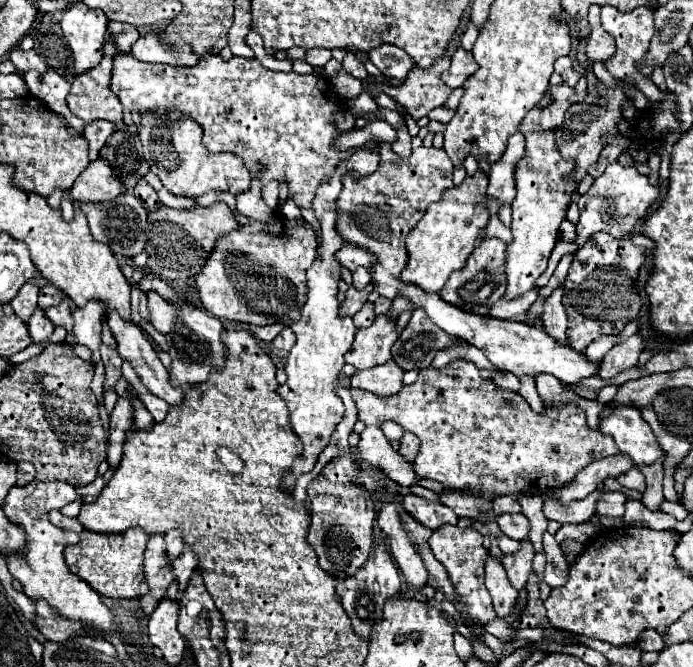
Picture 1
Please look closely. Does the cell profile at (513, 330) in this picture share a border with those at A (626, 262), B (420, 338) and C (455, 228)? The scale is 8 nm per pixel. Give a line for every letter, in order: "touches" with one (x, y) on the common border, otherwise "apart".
A: touches (575, 349)
B: touches (443, 329)
C: touches (420, 288)

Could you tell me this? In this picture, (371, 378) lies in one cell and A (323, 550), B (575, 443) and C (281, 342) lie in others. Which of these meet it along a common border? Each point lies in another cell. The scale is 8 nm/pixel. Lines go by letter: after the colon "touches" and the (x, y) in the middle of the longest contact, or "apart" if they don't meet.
A: apart
B: touches (376, 394)
C: apart

